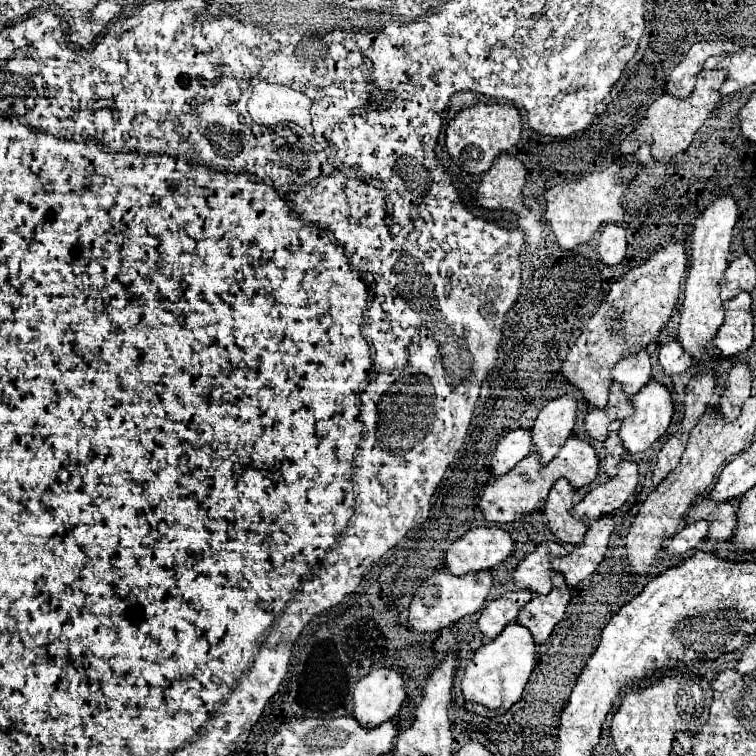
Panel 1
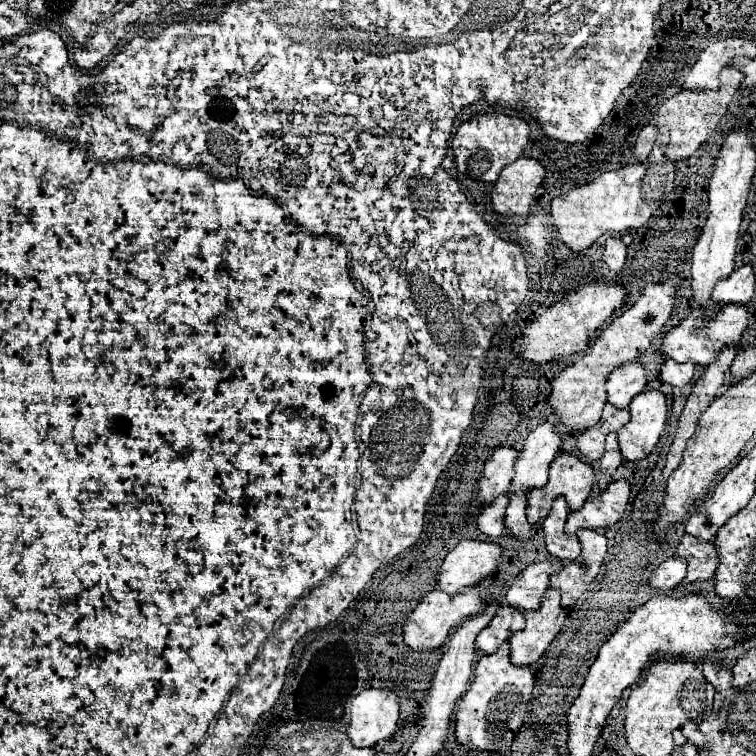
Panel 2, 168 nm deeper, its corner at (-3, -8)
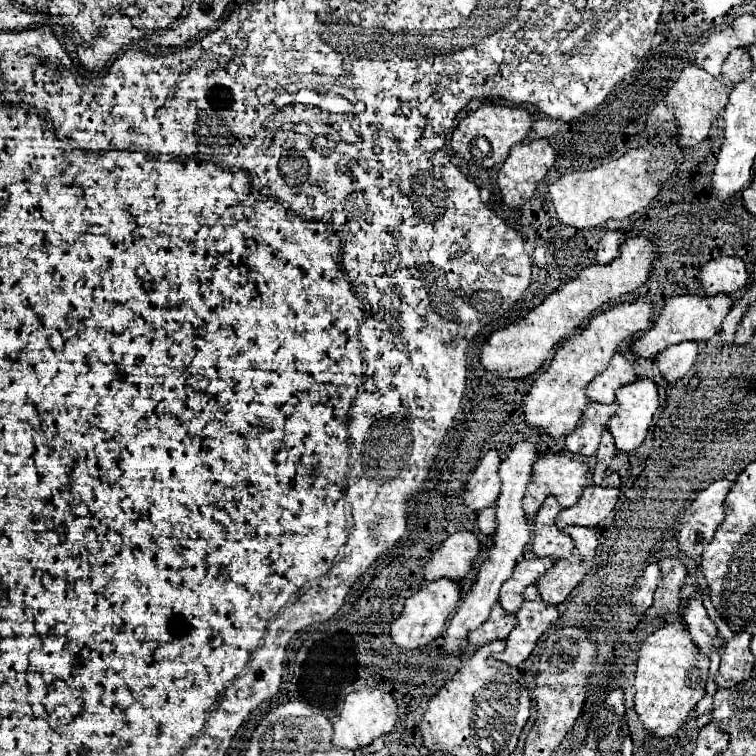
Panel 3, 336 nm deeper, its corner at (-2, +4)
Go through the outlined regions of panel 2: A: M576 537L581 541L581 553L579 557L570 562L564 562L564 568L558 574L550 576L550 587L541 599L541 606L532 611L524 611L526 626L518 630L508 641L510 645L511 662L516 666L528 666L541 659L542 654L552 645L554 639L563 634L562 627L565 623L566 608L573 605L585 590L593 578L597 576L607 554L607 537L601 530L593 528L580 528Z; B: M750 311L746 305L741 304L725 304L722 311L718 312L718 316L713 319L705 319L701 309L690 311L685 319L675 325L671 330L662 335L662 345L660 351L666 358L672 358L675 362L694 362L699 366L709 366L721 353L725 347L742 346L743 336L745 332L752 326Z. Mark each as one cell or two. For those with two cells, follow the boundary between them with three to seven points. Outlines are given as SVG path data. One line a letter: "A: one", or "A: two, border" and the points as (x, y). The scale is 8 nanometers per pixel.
A: two, border (550, 587), (556, 587), (560, 591), (559, 602), (565, 609)
B: one

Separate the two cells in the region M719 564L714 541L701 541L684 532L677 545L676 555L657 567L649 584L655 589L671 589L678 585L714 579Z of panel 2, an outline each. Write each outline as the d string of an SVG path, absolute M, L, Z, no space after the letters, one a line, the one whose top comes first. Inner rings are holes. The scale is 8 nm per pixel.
M684 532L676 548L676 555L687 559L688 566L681 586L692 582L714 579L719 556L714 541L701 541Z
M678 555L671 556L653 572L649 584L655 589L671 589L681 585L685 579L687 566L687 559Z

